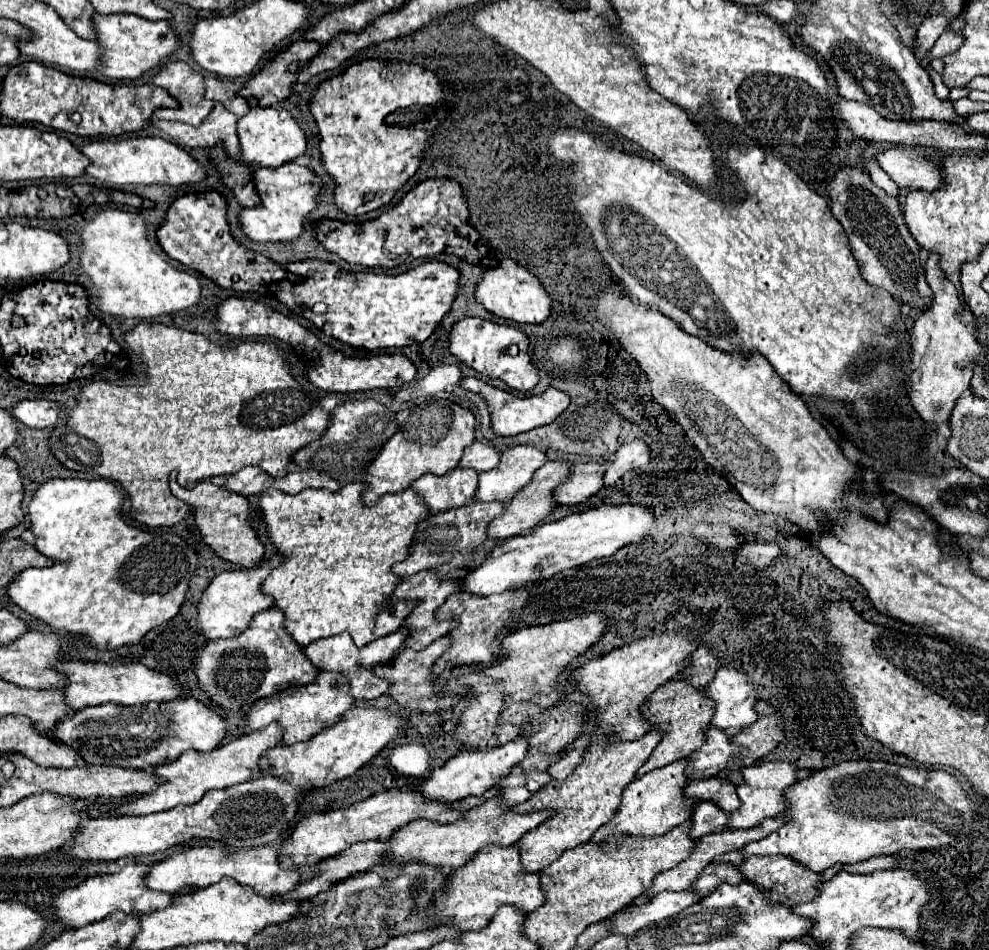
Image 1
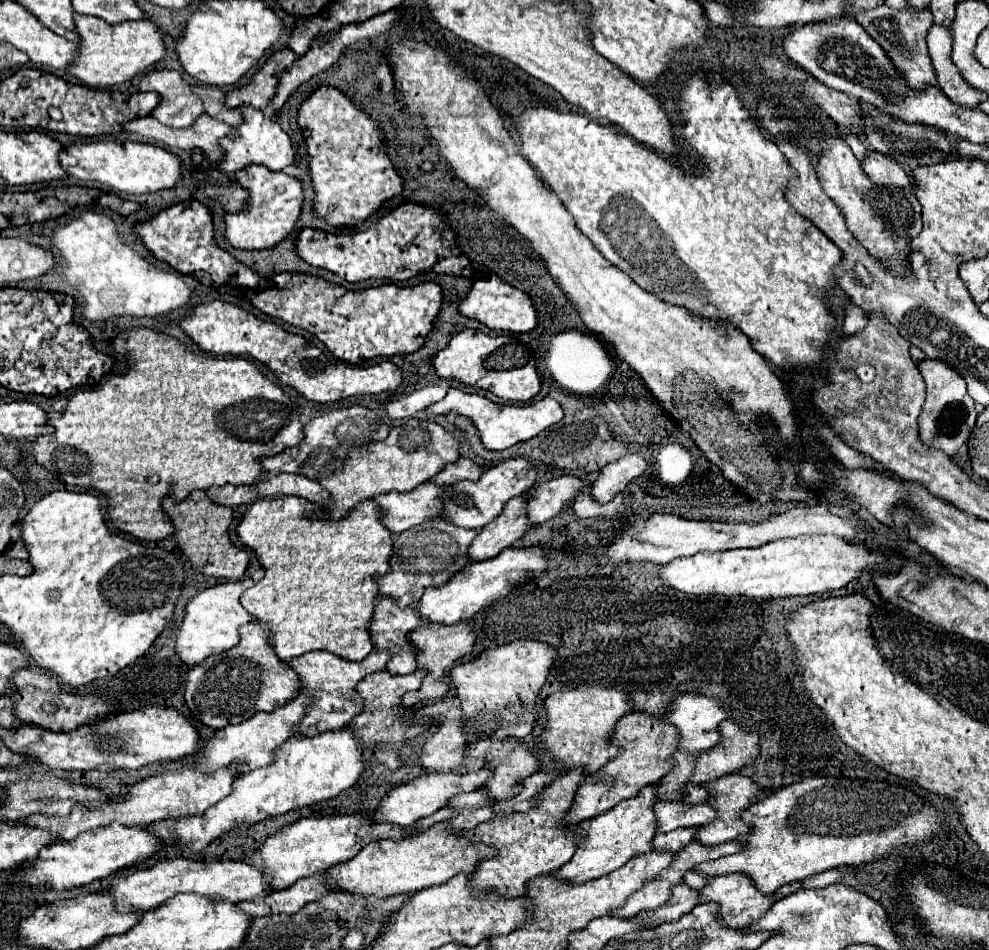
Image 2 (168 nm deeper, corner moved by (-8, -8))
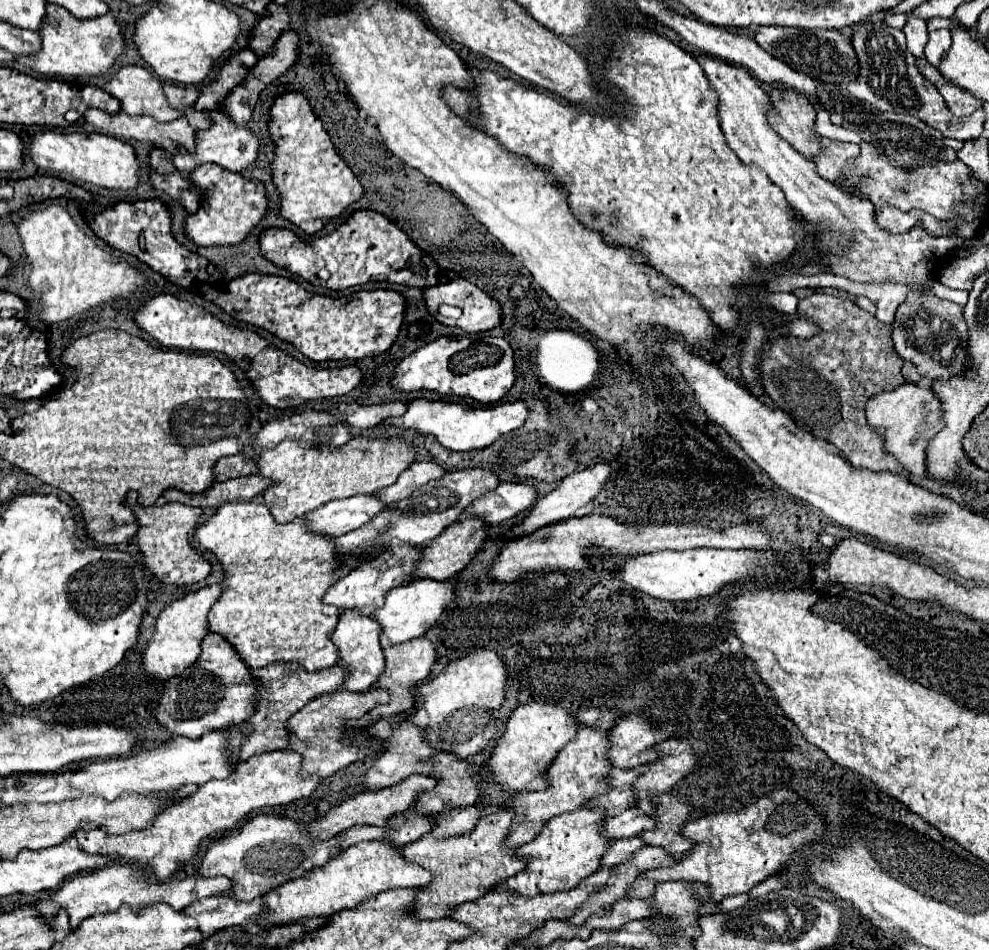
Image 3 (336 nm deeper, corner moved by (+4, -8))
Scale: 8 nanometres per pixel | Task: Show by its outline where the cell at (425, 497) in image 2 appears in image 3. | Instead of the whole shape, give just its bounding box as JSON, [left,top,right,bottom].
[305,494,391,536]

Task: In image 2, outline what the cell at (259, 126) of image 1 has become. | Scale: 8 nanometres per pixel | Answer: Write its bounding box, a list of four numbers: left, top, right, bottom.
[217,106,295,174]

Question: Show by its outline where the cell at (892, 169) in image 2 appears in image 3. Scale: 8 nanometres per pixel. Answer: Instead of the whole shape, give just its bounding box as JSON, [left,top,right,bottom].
[815,138,859,184]

